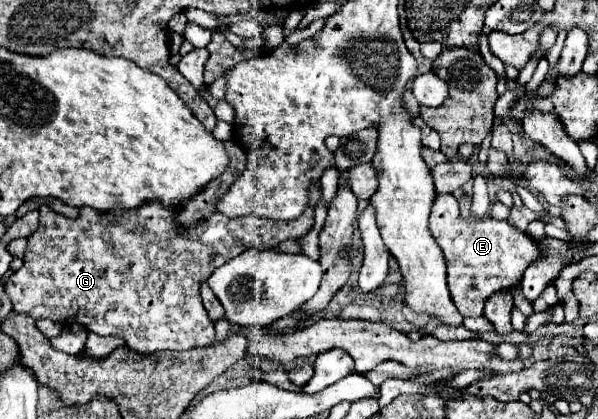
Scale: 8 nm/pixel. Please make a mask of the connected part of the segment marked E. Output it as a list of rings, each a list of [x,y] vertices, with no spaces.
[[[439,195],[435,199],[429,227],[435,241],[443,249],[451,299],[463,317],[481,317],[487,297],[497,291],[511,289],[523,277],[527,265],[539,257],[537,241],[533,241],[525,231],[519,231],[507,221],[463,221],[459,217],[459,205],[453,195]]]

